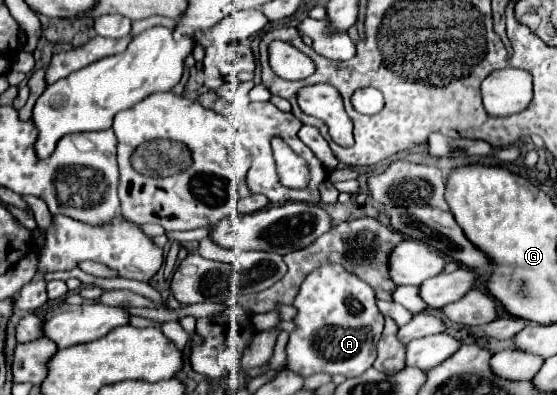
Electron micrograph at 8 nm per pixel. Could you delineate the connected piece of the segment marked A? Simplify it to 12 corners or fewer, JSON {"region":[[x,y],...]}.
{"region":[[341,264],[315,268],[293,306],[287,368],[363,374],[385,318]]}

